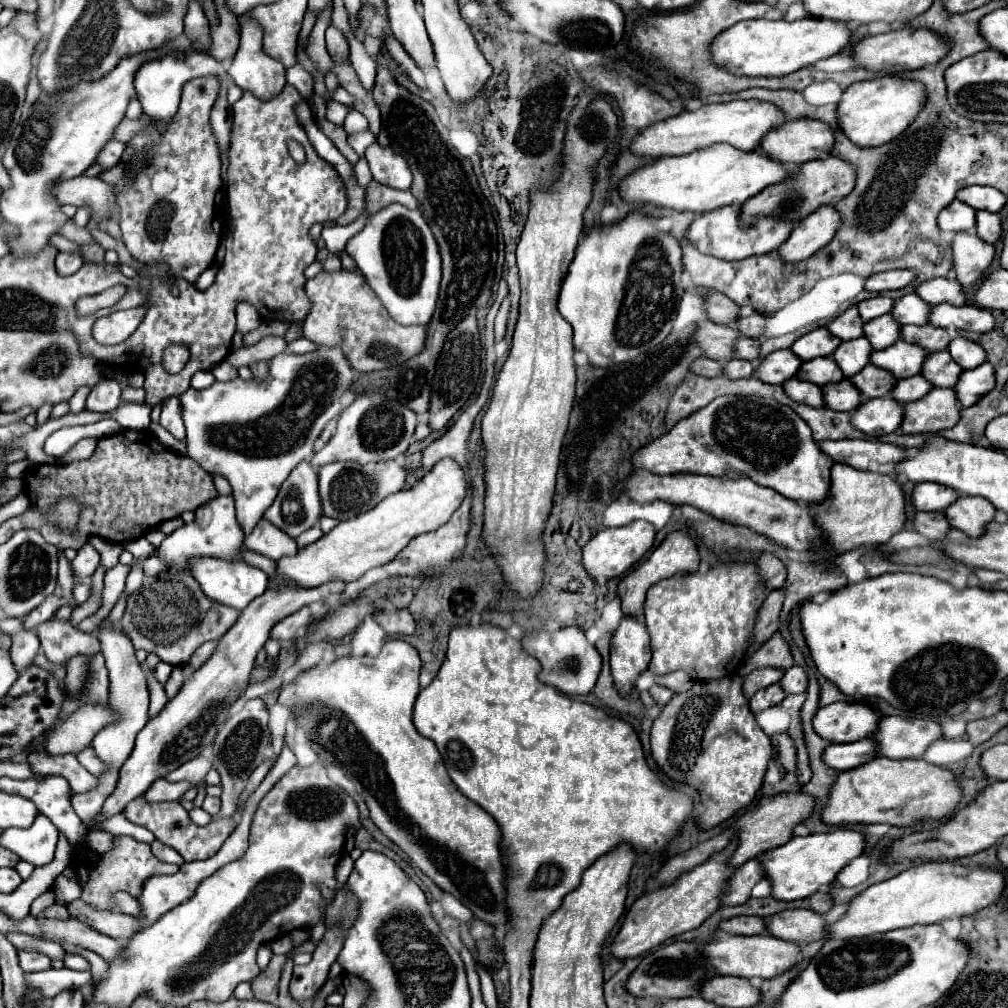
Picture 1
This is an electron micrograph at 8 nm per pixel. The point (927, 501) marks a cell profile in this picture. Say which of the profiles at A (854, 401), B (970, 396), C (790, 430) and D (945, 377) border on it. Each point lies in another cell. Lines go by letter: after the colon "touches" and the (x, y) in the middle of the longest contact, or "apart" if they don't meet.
A: apart
B: apart
C: apart
D: apart

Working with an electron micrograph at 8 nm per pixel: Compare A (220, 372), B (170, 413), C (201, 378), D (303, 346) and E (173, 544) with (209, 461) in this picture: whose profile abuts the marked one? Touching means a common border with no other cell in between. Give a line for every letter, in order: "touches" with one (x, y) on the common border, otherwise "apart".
A: touches (226, 381)
B: touches (182, 417)
C: touches (202, 388)
D: touches (301, 353)
E: touches (235, 515)

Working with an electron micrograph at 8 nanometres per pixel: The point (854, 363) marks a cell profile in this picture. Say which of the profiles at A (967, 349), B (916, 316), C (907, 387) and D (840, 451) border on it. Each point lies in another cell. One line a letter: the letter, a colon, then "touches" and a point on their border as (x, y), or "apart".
A: apart
B: apart
C: apart
D: apart

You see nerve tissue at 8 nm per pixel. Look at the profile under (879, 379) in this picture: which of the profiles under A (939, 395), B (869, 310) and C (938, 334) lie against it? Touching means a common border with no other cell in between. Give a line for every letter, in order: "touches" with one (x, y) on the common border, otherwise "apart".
A: apart
B: apart
C: apart

